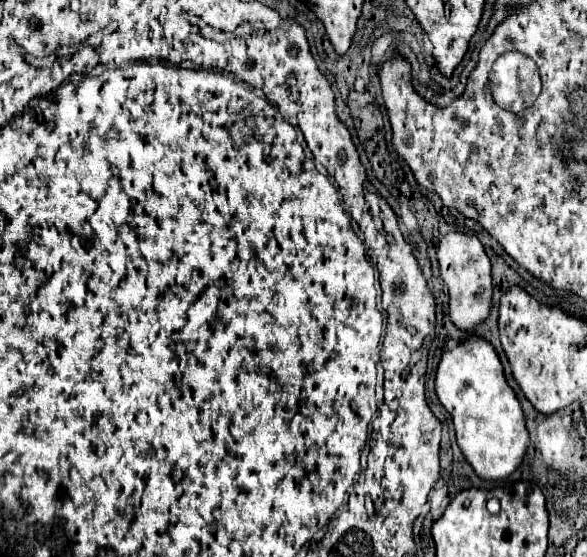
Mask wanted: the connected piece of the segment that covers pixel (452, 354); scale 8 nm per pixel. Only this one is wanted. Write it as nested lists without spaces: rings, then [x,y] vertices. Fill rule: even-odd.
[[[470,334],[458,340],[456,348],[446,348],[436,368],[434,390],[450,412],[458,446],[476,474],[484,480],[508,478],[526,454],[528,430],[520,402],[504,378],[504,368],[494,346],[482,336]]]

